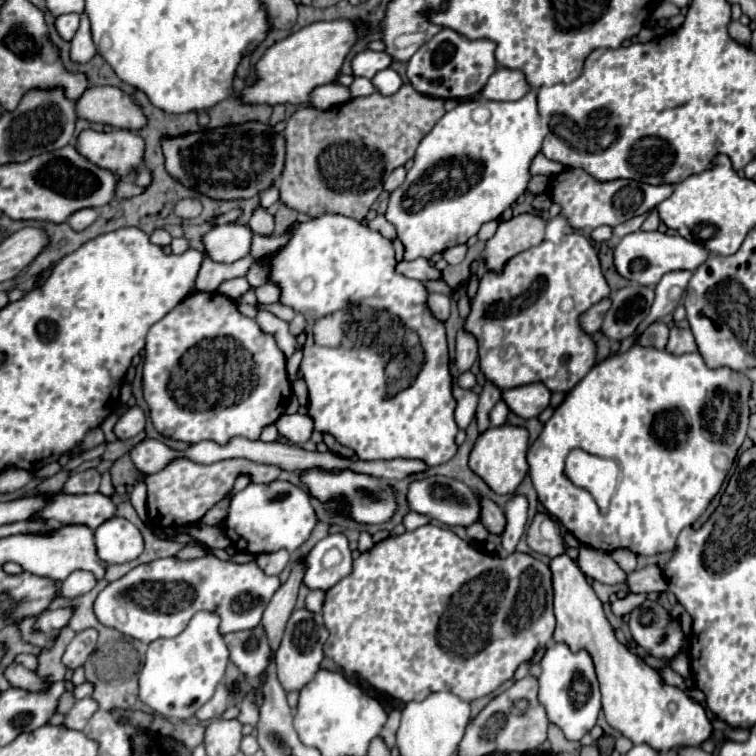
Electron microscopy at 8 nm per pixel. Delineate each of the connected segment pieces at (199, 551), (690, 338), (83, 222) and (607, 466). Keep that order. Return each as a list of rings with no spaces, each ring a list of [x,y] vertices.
[[[194,543],[194,545],[186,545],[176,557],[180,557],[180,559],[198,559],[198,557],[206,557],[206,555],[210,555],[210,551],[202,545]]]
[[[672,327],[670,329],[670,341],[666,345],[666,351],[682,355],[682,353],[694,353],[696,351],[696,341],[694,335],[690,333],[690,329],[680,329],[680,327]]]
[[[80,209],[80,211],[76,211],[75,213],[78,213],[78,222],[72,220],[70,222],[70,227],[72,227],[74,231],[82,231],[82,229],[86,229],[86,227],[94,221],[96,209]]]
[[[574,449],[566,459],[566,475],[574,485],[592,493],[600,509],[606,509],[618,481],[618,465],[612,459],[594,457],[582,449]]]

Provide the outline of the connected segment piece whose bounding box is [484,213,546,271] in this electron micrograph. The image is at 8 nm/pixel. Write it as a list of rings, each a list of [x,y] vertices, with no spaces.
[[[522,213],[508,221],[502,221],[498,225],[496,235],[486,241],[486,263],[494,271],[502,271],[502,265],[518,255],[520,251],[526,251],[534,245],[540,245],[544,241],[546,233],[546,219],[534,213]]]

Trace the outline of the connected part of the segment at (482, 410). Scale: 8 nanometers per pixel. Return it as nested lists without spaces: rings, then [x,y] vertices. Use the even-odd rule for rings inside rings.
[[[486,383],[484,385],[484,391],[480,393],[480,403],[478,403],[478,411],[476,411],[476,423],[478,423],[478,433],[484,433],[488,431],[492,425],[490,425],[490,411],[492,407],[500,401],[502,397],[502,389],[498,389],[496,385],[492,383]]]

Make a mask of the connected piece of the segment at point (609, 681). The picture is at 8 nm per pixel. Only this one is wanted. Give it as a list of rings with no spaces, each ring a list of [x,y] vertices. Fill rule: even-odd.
[[[562,555],[550,561],[550,569],[554,575],[553,611],[558,621],[554,641],[566,643],[574,653],[582,649],[590,653],[600,681],[606,721],[630,741],[646,743],[656,751],[700,747],[710,741],[714,737],[714,727],[706,709],[698,701],[690,699],[682,689],[666,685],[658,671],[648,667],[616,639],[602,601],[596,597],[580,567],[568,555]]]

